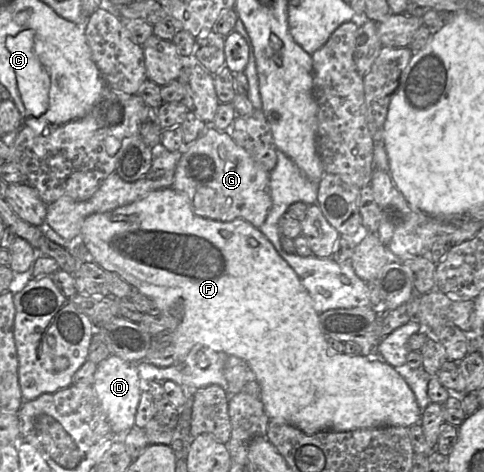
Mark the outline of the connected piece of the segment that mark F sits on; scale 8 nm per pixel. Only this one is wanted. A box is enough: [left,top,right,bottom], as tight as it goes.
[80,188,421,434]

